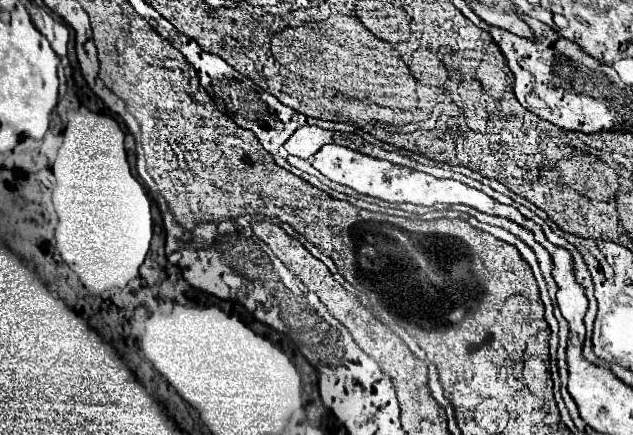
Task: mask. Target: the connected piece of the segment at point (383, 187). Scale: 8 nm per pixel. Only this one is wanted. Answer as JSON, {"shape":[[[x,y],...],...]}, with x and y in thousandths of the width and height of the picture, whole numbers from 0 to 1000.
{"shape":[[[512,333],[493,366],[490,366],[493,384],[502,389],[512,407],[518,407],[528,421],[556,430],[562,444],[569,448],[581,448],[591,457],[603,457],[613,467],[651,467],[651,471],[673,471],[682,476],[689,467],[701,467],[701,471],[717,471],[717,467],[730,467],[739,471],[752,485],[761,485],[768,494],[784,494],[784,499],[799,499],[812,513],[818,513],[821,522],[834,526],[837,536],[844,536],[844,549],[853,549],[853,531],[847,531],[847,522],[840,522],[837,503],[821,503],[821,485],[809,471],[793,471],[787,462],[780,462],[777,453],[771,453],[768,444],[746,434],[727,416],[717,411],[689,411],[676,398],[664,398],[645,384],[632,384],[622,379],[616,370],[600,370],[581,356],[572,356],[566,347],[556,347],[550,338],[537,338],[537,333]]]}

